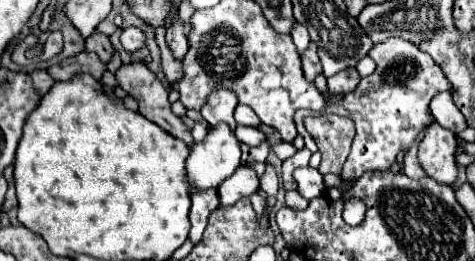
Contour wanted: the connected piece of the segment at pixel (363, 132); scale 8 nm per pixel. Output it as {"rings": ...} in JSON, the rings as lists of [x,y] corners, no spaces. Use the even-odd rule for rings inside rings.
{"rings":[[[389,38],[375,44],[367,56],[375,60],[375,72],[361,78],[359,86],[345,94],[343,102],[327,102],[327,106],[321,110],[321,114],[339,114],[353,120],[357,128],[351,154],[341,170],[343,180],[357,180],[363,172],[371,170],[389,170],[397,162],[399,154],[405,154],[423,128],[431,122],[431,98],[437,92],[451,90],[451,82],[447,76],[443,76],[443,68],[409,40]]]}

